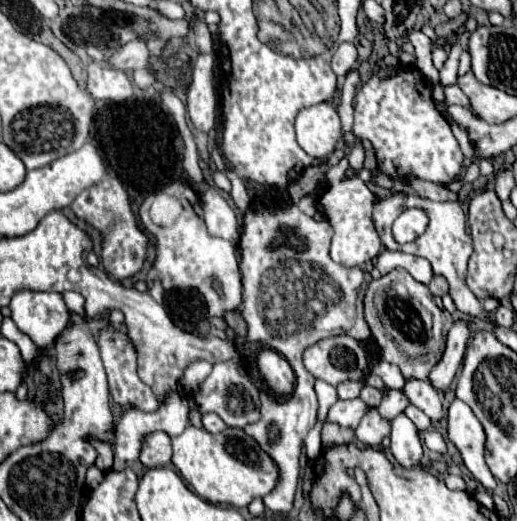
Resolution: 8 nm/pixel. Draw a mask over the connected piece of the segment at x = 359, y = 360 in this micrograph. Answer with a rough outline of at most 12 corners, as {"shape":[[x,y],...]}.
{"shape":[[347,335],[317,341],[303,363],[333,387],[363,381],[383,389],[369,371],[361,343]]}

